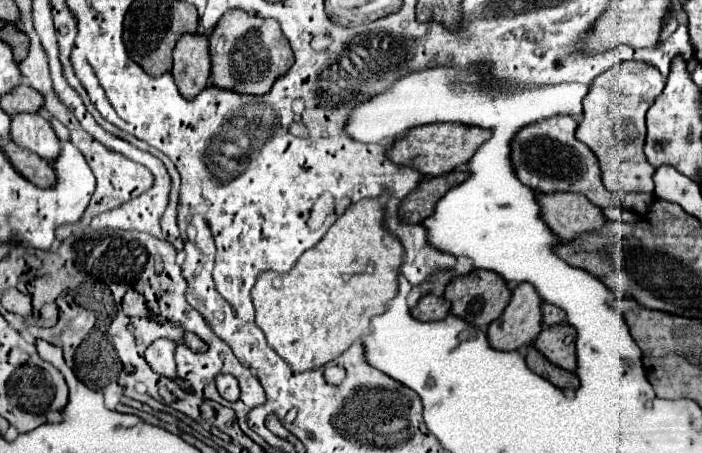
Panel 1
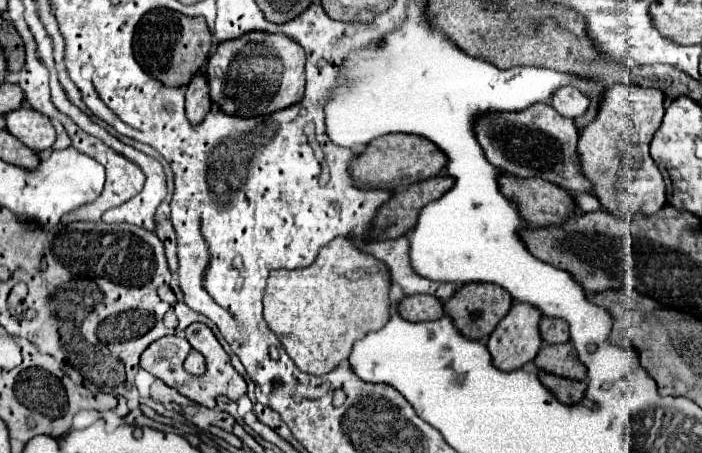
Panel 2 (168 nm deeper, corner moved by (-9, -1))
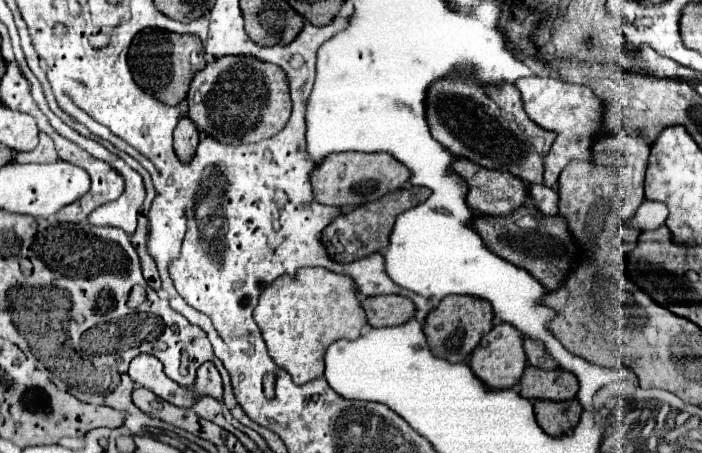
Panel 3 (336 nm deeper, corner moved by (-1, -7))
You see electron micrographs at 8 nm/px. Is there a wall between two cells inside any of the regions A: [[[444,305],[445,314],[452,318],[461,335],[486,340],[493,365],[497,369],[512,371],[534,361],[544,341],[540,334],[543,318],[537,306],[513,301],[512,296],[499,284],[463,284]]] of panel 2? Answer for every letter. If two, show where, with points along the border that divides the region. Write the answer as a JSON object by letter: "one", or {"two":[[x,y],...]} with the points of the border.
{"A":{"two":[[513,301],[509,310],[486,339]]}}

